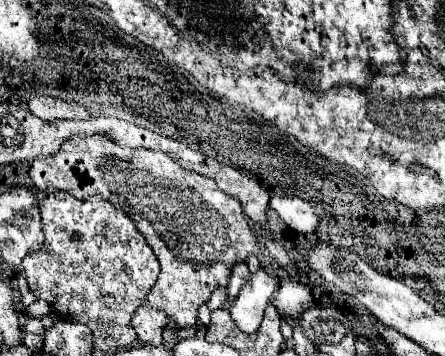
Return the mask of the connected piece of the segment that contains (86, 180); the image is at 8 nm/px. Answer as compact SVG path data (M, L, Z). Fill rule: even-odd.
M79 135L79 137L71 137L71 141L65 141L59 153L47 159L35 159L31 163L29 177L33 181L33 189L45 195L55 191L65 191L79 199L99 195L111 201L113 205L119 205L119 209L123 209L123 213L127 213L131 221L135 221L135 225L145 235L147 243L151 245L155 257L161 263L159 279L153 285L151 293L147 295L147 303L163 311L169 317L169 323L173 323L177 329L197 327L199 305L207 303L213 289L227 285L235 259L237 257L245 259L247 255L251 253L257 255L261 251L259 241L251 233L247 223L249 219L243 213L239 201L223 193L215 185L215 181L179 167L171 157L167 157L161 151L119 147L105 135Z

